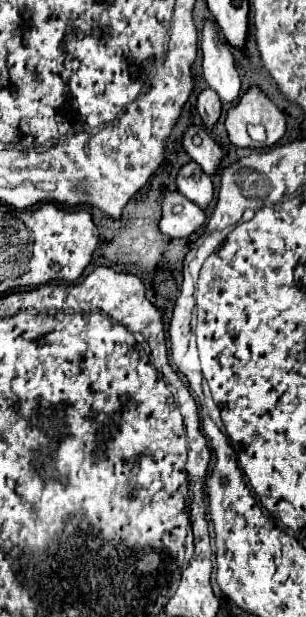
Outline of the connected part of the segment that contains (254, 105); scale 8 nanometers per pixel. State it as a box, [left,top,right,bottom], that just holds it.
[224,85,286,149]

